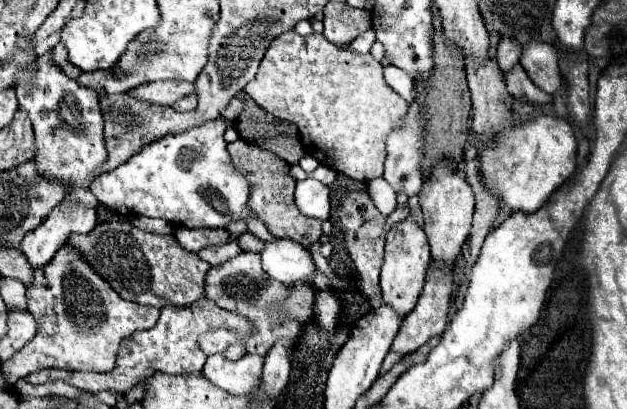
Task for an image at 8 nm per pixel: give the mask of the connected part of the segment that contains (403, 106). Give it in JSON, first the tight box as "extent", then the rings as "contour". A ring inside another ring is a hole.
{"extent":[244,29,408,181],"contour":[[[294,29],[282,33],[270,43],[254,81],[248,83],[244,91],[276,119],[294,123],[302,133],[302,145],[322,165],[332,167],[334,171],[340,171],[356,181],[372,181],[376,177],[382,177],[386,137],[408,111],[408,103],[396,95],[382,79],[382,63],[378,63],[370,53],[358,55],[352,53],[352,49],[332,45],[320,33],[302,37]]]}

